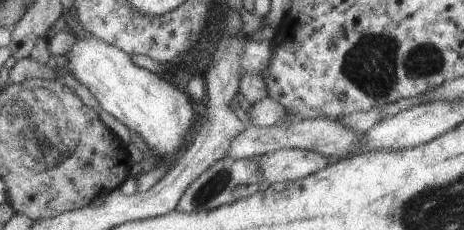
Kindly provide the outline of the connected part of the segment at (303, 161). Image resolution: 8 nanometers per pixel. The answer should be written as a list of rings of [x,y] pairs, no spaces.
[[[280,148],[259,157],[261,179],[269,184],[294,181],[326,167],[329,156],[300,148]]]

